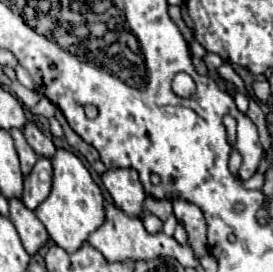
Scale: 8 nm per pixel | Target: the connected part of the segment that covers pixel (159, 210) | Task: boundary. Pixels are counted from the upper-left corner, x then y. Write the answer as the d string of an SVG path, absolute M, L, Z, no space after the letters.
M147 197L145 207L163 221L171 215L171 201L169 199L151 199L151 197Z

